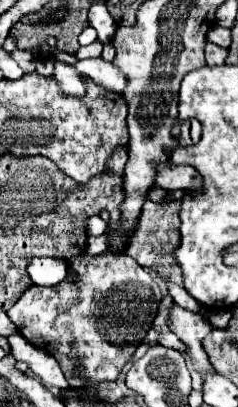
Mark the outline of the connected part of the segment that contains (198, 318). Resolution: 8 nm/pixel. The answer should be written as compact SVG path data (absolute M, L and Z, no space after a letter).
M173 305L171 311L169 311L169 319L167 319L167 325L169 329L179 335L185 343L187 343L187 349L189 349L189 357L195 365L195 369L205 375L205 373L215 373L215 369L211 367L203 347L201 347L201 339L211 331L207 319L205 319L205 313L199 311L187 311L185 307L179 307L179 305Z

